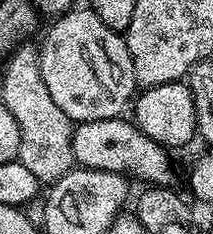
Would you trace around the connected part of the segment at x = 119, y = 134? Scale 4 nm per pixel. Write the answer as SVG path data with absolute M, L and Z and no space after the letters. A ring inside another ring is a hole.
M126 117L109 120L80 122L73 132L73 156L76 163L84 170L105 170L117 172L132 179L140 178L143 184L171 186L175 174L171 171L171 158L168 151L159 142L149 140L145 132L135 127L134 121Z

